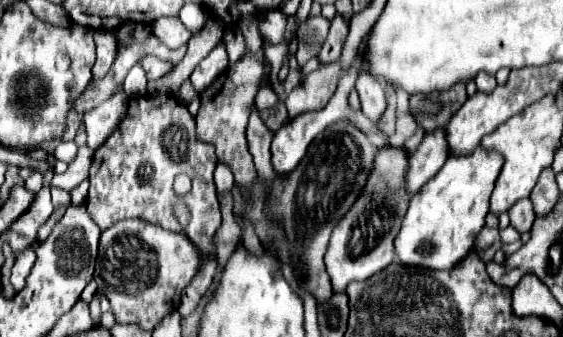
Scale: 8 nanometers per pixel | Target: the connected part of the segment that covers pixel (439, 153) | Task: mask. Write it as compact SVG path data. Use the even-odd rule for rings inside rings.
M442 128L436 132L424 134L422 144L408 156L408 172L406 172L406 194L414 196L420 188L438 174L442 164L448 158L446 140L442 136Z

